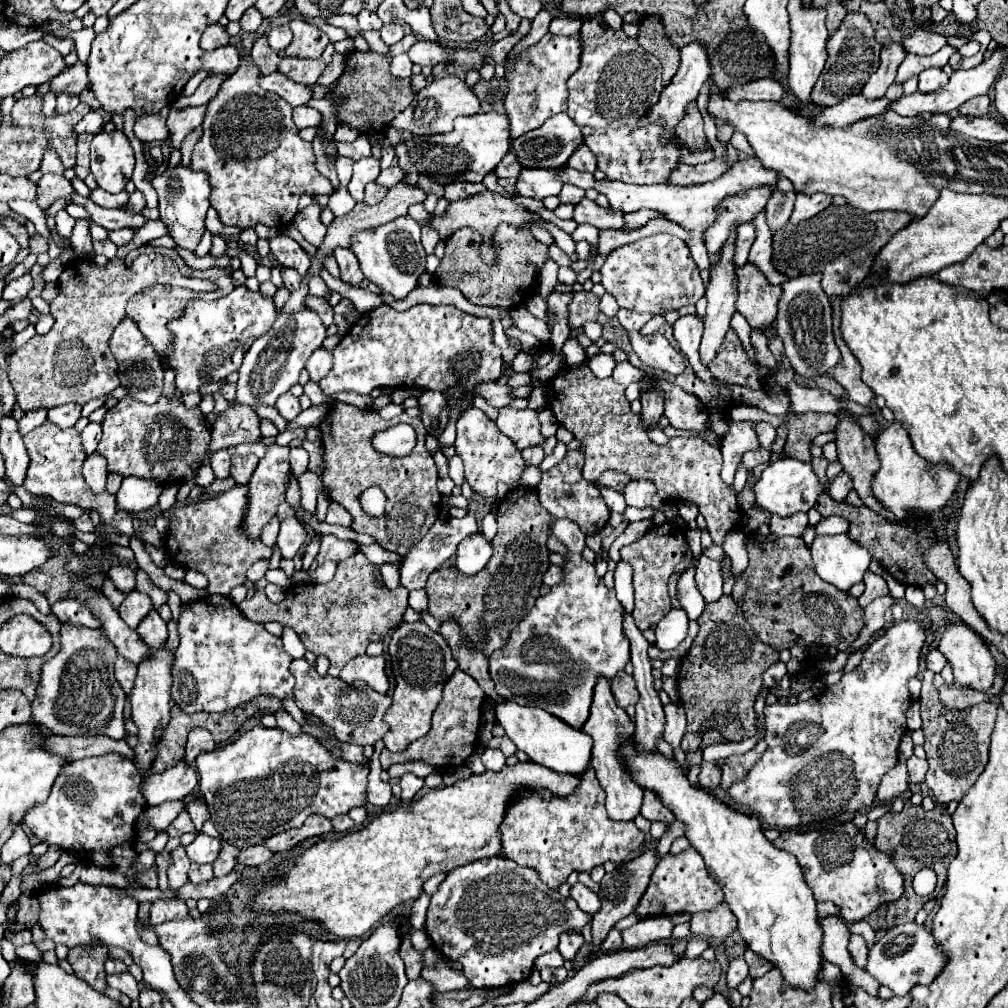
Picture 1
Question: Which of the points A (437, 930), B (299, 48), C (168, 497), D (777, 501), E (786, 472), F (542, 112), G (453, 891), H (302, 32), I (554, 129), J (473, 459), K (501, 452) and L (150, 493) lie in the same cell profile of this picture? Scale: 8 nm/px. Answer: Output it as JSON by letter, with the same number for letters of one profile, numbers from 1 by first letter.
{"A":1,"B":2,"C":3,"D":4,"E":4,"F":5,"G":1,"H":2,"I":6,"J":7,"K":7,"L":8}

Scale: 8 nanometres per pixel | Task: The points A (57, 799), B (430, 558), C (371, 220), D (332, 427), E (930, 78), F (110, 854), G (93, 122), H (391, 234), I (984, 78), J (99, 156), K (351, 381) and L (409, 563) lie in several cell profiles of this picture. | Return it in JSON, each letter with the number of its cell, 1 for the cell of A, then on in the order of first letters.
{"A":1,"B":2,"C":3,"D":4,"E":5,"F":1,"G":6,"H":7,"I":8,"J":9,"K":10,"L":2}

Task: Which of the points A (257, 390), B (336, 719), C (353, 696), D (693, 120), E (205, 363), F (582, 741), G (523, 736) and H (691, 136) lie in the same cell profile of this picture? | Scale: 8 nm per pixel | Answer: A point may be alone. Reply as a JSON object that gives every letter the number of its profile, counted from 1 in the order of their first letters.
{"A":1,"B":2,"C":2,"D":3,"E":4,"F":5,"G":5,"H":3}

